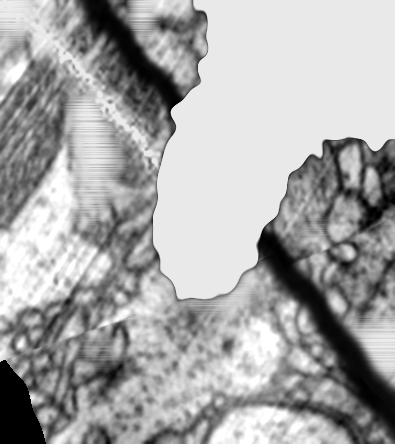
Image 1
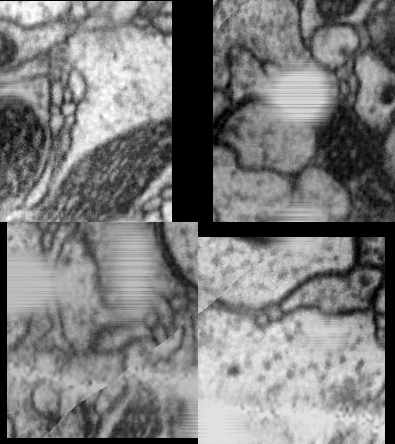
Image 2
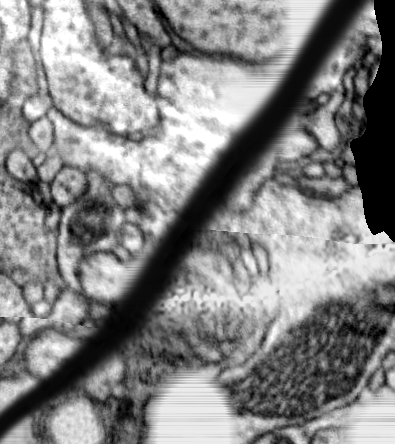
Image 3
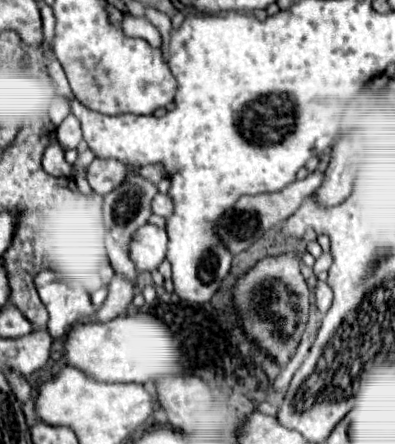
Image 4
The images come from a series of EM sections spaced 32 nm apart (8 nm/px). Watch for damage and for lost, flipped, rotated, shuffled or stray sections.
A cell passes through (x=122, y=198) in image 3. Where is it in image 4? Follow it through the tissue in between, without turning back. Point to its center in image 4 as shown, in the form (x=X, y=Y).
(x=155, y=172)

